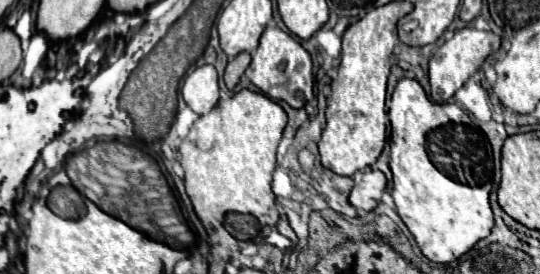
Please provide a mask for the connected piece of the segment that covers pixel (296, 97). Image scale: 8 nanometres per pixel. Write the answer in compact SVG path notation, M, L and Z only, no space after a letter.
M268 26L260 38L260 46L252 56L252 62L246 70L248 80L274 100L284 100L292 108L302 108L314 96L314 76L312 76L312 58L288 32L278 26Z

